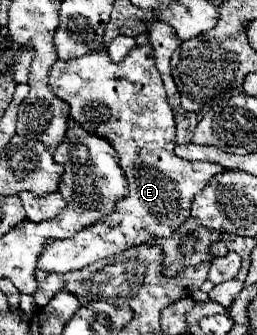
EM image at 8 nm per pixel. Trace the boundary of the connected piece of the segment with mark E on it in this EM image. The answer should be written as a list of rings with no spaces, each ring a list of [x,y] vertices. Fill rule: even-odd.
[[[138,45],[126,55],[124,61],[112,63],[106,53],[106,47],[102,47],[102,49],[92,51],[90,55],[54,63],[50,71],[50,79],[48,79],[52,91],[60,99],[68,101],[72,119],[76,119],[90,133],[98,131],[98,135],[106,137],[112,143],[112,147],[118,151],[120,165],[128,177],[128,195],[122,201],[118,201],[118,207],[110,215],[112,223],[100,221],[86,227],[72,239],[52,239],[50,243],[46,243],[46,247],[42,249],[42,255],[38,257],[40,271],[46,271],[46,273],[78,271],[86,265],[92,265],[98,259],[112,257],[116,253],[126,251],[128,247],[148,243],[152,237],[170,237],[182,225],[182,221],[190,215],[192,197],[204,189],[204,185],[214,173],[224,171],[216,163],[186,161],[174,155],[174,131],[176,131],[174,113],[166,101],[166,91],[164,91],[160,73],[150,55],[152,55],[150,45]]]

